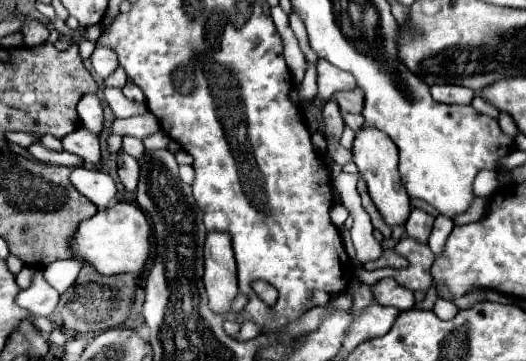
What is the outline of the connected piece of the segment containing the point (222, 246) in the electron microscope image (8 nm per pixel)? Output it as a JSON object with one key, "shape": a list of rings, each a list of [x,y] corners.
{"shape":[[[209,233],[205,239],[205,275],[203,283],[209,297],[209,307],[217,315],[229,315],[233,299],[239,293],[237,267],[227,233]]]}

